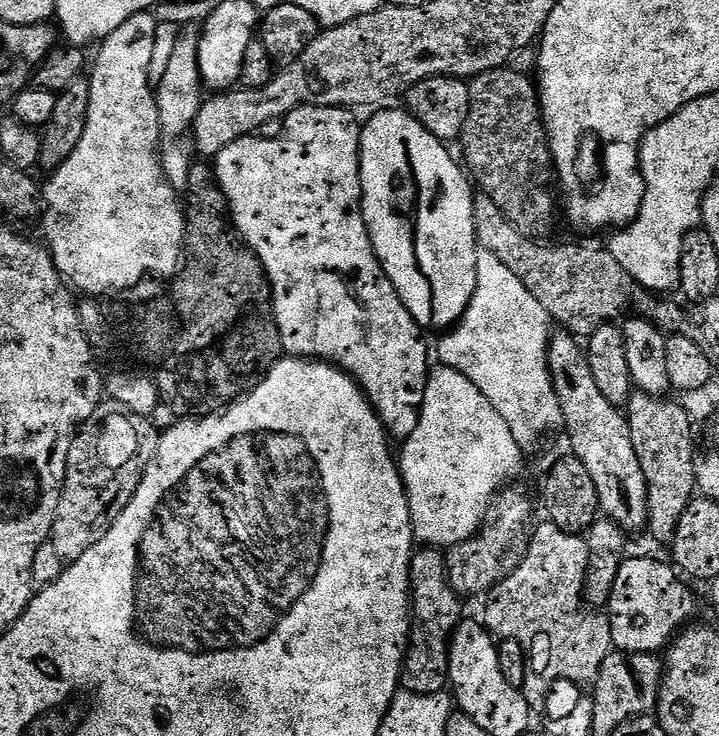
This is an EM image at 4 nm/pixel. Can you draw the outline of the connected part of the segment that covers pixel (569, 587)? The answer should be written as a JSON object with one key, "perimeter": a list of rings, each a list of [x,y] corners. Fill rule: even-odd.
{"perimeter":[[[551,522],[543,523],[535,525],[528,542],[528,550],[520,559],[520,565],[502,583],[487,593],[488,605],[484,608],[484,616],[482,615],[482,623],[493,637],[500,640],[516,640],[524,648],[528,656],[528,669],[522,691],[529,708],[533,710],[539,710],[547,702],[552,687],[559,680],[591,685],[598,670],[602,670],[602,662],[606,662],[606,658],[614,650],[607,615],[603,611],[582,606],[585,603],[584,580],[587,578],[588,564],[585,537],[562,530]]]}

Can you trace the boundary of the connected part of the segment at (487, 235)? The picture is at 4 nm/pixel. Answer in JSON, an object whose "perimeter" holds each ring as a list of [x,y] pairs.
{"perimeter":[[[477,193],[473,200],[475,202],[474,208],[474,216],[475,216],[475,234],[477,245],[485,252],[492,253],[497,255],[499,259],[511,271],[513,271],[514,276],[518,278],[520,282],[522,282],[522,286],[526,287],[526,290],[529,290],[530,294],[534,294],[534,298],[538,298],[538,302],[542,302],[542,306],[548,311],[549,317],[553,321],[556,320],[560,323],[559,327],[563,329],[563,331],[572,333],[573,336],[577,338],[587,338],[594,334],[594,330],[598,330],[603,324],[610,324],[613,322],[620,322],[625,319],[629,315],[628,312],[633,308],[635,315],[639,317],[641,320],[649,320],[653,326],[659,328],[661,332],[665,334],[680,334],[685,331],[688,324],[688,316],[683,312],[682,309],[679,308],[678,305],[675,304],[674,301],[668,300],[672,298],[661,298],[659,295],[653,294],[648,291],[647,288],[643,288],[637,280],[634,278],[630,278],[630,274],[626,274],[626,270],[622,266],[618,266],[618,258],[614,258],[614,254],[610,254],[607,250],[607,247],[600,246],[600,248],[591,248],[588,244],[544,244],[548,242],[537,242],[533,237],[528,237],[522,234],[504,215],[501,214],[501,211],[498,209],[498,206],[494,205],[494,202],[490,197],[484,193]]]}

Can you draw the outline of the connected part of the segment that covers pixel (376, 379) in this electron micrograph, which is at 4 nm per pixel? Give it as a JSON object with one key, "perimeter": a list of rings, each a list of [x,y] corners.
{"perimeter":[[[305,104],[302,108],[296,108],[282,121],[281,130],[277,136],[268,136],[265,140],[259,140],[259,135],[244,136],[241,140],[230,142],[217,156],[214,157],[216,170],[216,183],[224,191],[224,197],[228,200],[230,219],[243,243],[251,248],[252,252],[262,262],[264,272],[268,276],[268,283],[272,285],[272,305],[276,315],[278,334],[282,338],[284,352],[292,358],[307,358],[327,362],[342,372],[348,373],[357,384],[360,391],[372,403],[384,429],[389,437],[398,438],[403,442],[409,434],[418,426],[420,407],[426,394],[426,382],[430,371],[428,364],[428,352],[430,356],[430,344],[424,341],[425,333],[416,325],[410,310],[398,298],[390,278],[384,273],[380,265],[380,259],[376,257],[374,246],[370,242],[368,227],[364,221],[364,215],[360,209],[360,130],[361,125],[351,111],[347,108],[320,108],[317,104]]]}

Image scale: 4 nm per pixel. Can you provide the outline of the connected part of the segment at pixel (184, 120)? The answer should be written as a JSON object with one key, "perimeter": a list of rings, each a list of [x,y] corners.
{"perimeter":[[[186,24],[181,27],[175,38],[173,53],[170,54],[169,65],[155,87],[156,105],[160,128],[160,165],[163,176],[169,187],[182,194],[190,178],[192,158],[181,144],[182,136],[186,136],[192,127],[197,112],[200,109],[202,81],[198,70],[198,46],[200,45],[201,27],[198,24]]]}

